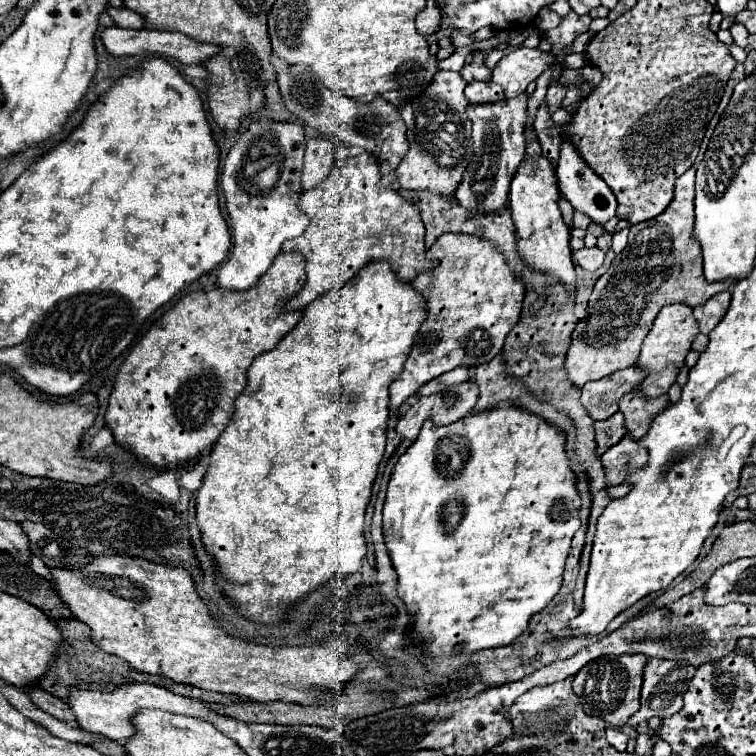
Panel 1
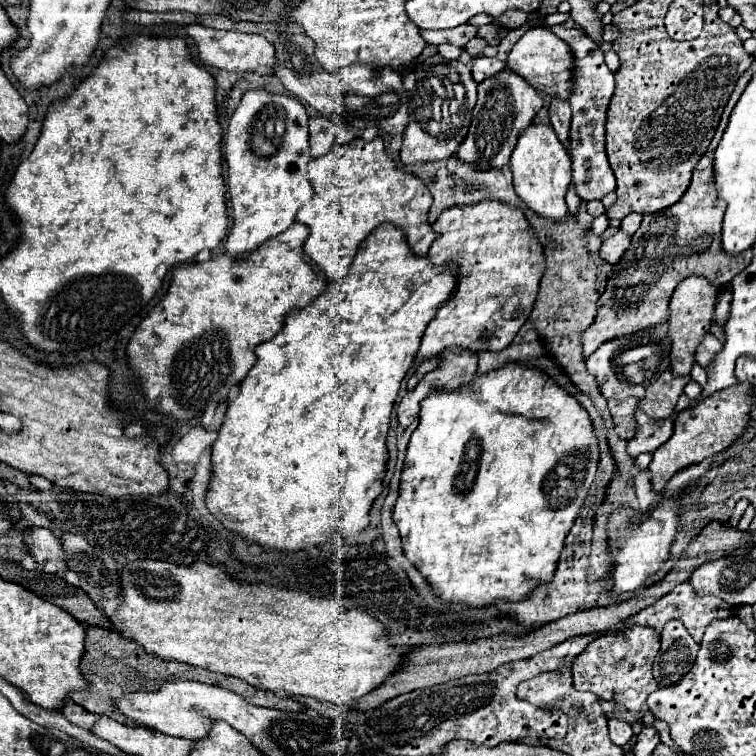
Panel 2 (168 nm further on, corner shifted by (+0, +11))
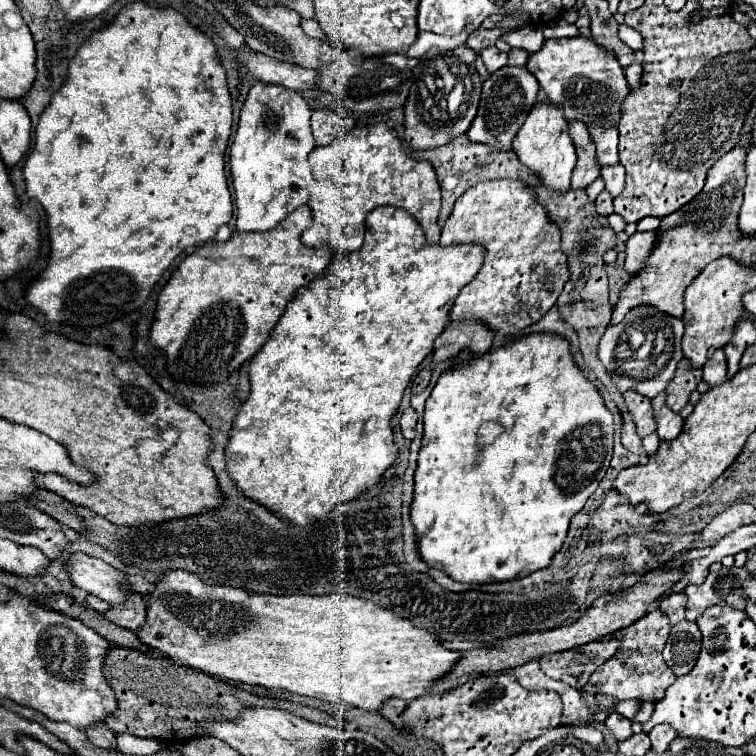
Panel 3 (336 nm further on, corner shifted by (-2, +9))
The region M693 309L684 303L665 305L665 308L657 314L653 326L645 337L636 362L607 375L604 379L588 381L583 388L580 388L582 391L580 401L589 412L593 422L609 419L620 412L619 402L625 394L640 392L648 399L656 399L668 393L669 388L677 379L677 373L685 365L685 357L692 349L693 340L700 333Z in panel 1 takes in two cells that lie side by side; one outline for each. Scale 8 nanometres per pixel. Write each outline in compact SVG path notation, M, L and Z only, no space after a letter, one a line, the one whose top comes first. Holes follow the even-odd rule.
M684 303L665 305L657 314L653 326L645 340L637 364L641 369L646 369L647 377L636 388L636 392L646 395L648 399L656 399L668 393L669 388L675 383L677 373L685 365L685 357L692 349L693 340L700 333L698 320L694 317L693 307Z
M637 362L628 364L620 371L607 375L604 379L585 383L580 401L589 412L591 419L601 421L620 412L619 402L625 394L636 392L636 388L647 377L646 369Z

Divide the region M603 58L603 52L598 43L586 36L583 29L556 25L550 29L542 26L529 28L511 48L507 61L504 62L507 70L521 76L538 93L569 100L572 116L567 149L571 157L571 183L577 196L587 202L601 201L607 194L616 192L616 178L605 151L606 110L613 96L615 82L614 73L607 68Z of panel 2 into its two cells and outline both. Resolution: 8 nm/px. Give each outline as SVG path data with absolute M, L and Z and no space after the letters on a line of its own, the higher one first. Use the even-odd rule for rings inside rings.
M556 25L550 28L558 38L568 43L572 53L573 69L572 84L570 88L569 103L572 110L571 123L568 131L569 145L568 153L571 157L571 183L575 189L575 193L581 200L592 202L593 200L602 200L607 194L616 192L616 178L611 166L608 162L605 151L605 120L606 110L612 99L615 89L614 73L607 68L603 59L603 52L600 50L598 43L592 38L586 36L583 29L566 28Z
M529 28L511 48L504 63L507 70L521 76L538 93L569 99L573 69L571 49L568 43L563 42L549 28Z

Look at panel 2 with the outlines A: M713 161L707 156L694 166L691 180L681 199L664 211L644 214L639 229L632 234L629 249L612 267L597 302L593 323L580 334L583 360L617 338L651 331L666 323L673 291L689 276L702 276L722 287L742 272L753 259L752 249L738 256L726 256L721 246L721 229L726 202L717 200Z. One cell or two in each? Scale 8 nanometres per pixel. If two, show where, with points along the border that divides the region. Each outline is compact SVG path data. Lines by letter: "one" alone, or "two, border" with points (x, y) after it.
A: one

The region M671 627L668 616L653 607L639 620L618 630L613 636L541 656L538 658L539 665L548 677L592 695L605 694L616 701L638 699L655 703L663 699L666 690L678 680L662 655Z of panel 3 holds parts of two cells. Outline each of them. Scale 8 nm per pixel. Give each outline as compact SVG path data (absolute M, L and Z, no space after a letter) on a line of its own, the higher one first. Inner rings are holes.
M653 607L627 628L618 630L613 636L620 642L619 650L613 658L602 663L602 666L591 674L582 691L592 695L605 694L616 701L638 699L655 703L663 699L666 690L678 680L678 676L667 666L662 655L671 627L668 616Z
M609 635L570 650L541 656L538 658L539 665L548 677L582 691L591 674L602 666L602 663L613 658L619 645L620 642Z

